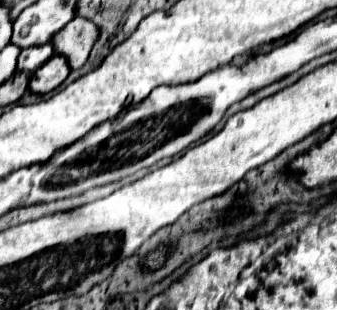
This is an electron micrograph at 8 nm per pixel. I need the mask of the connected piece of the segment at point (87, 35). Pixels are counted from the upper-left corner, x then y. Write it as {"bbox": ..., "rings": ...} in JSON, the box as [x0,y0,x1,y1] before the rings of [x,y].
{"bbox":[51,16,99,70],"rings":[[[77,16],[65,28],[61,28],[57,36],[53,36],[51,44],[53,48],[57,48],[55,54],[69,56],[69,66],[73,70],[79,70],[87,62],[89,52],[95,46],[97,38],[99,38],[99,26],[87,18]]]}

